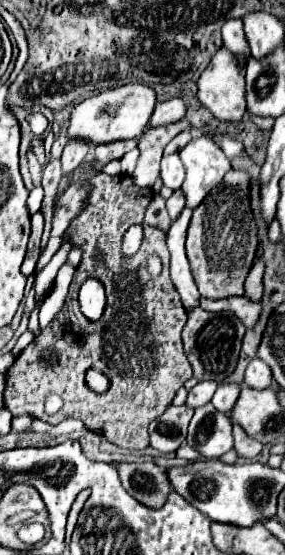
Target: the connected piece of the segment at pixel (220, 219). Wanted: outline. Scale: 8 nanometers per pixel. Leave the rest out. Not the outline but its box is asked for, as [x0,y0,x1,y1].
[187,169,259,299]

